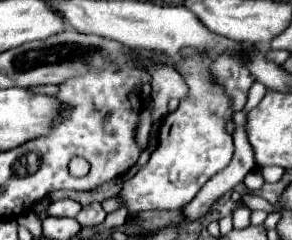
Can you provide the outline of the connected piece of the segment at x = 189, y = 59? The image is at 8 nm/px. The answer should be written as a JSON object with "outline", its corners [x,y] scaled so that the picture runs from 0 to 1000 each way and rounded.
{"outline":[[[647,213],[606,254],[606,288],[647,354],[647,404],[613,429],[606,463],[558,496],[538,563],[538,613],[503,688],[483,696],[462,738],[421,754],[421,788],[394,829],[353,846],[366,888],[408,871],[414,854],[435,854],[449,896],[538,871],[620,871],[743,713],[777,696],[798,654],[798,571],[771,546],[771,504],[798,479],[791,421],[743,354],[716,346],[716,321],[688,321],[688,304],[709,313],[702,246],[668,213]]]}

